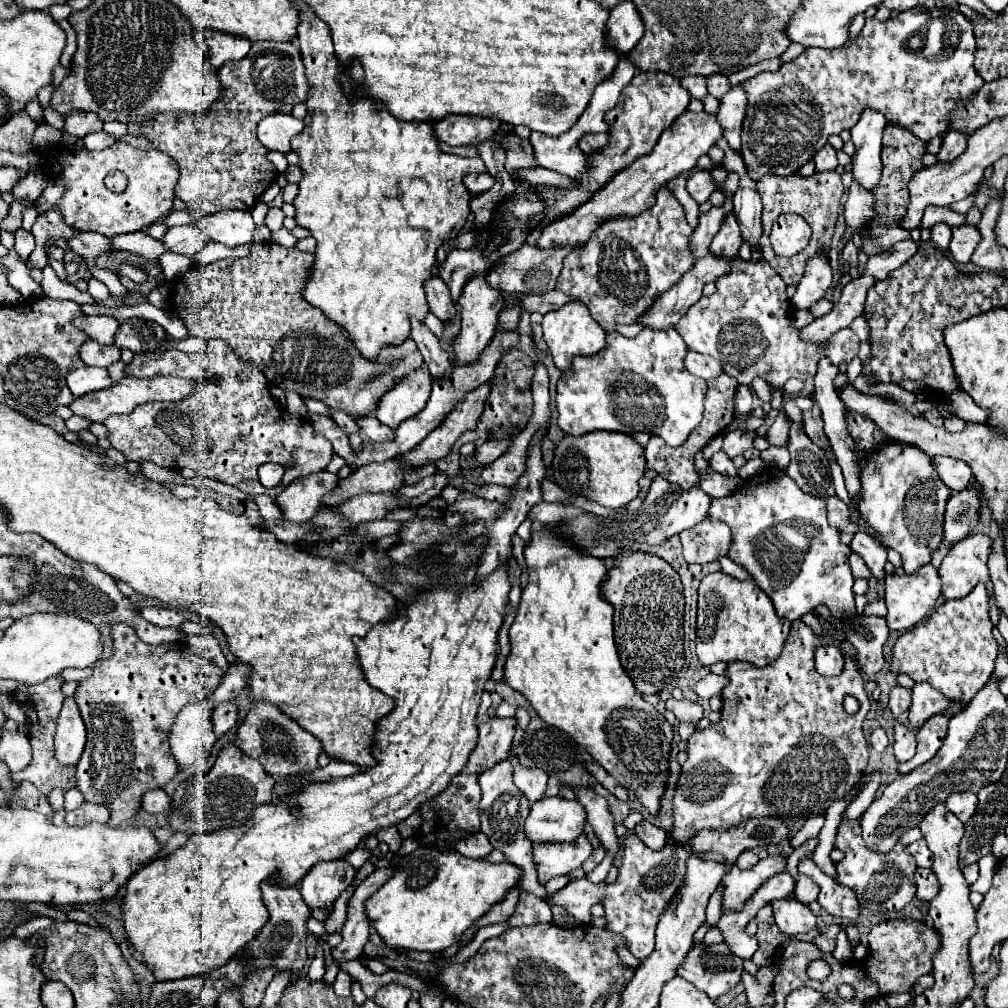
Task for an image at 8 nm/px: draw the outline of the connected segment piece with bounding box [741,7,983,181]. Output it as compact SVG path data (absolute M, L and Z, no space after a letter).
M917 7L883 23L877 19L867 19L859 37L845 47L811 47L805 49L795 61L783 63L775 73L759 73L743 81L749 105L743 119L741 157L749 177L759 181L765 173L795 173L819 149L823 149L831 133L851 129L865 107L881 111L889 123L909 129L925 143L937 135L945 135L951 125L951 111L957 107L957 103L967 101L971 95L975 95L975 91L979 91L979 87L983 87L983 79L973 67L975 53L977 41L973 35L973 25L963 13L949 9L927 11Z

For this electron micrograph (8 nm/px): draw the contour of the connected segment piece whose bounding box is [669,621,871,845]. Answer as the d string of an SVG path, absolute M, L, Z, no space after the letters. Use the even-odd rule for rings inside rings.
M795 621L791 627L791 633L787 637L787 643L783 645L781 655L765 665L765 667L755 667L753 663L745 663L745 661L733 661L727 667L727 677L731 679L729 685L723 689L723 709L721 709L721 721L717 725L709 725L703 731L697 731L691 735L691 739L687 741L687 761L681 765L681 775L679 781L675 785L675 795L673 795L673 831L669 835L673 845L685 845L687 841L691 841L701 829L731 829L739 823L745 823L749 819L761 819L761 817L777 817L777 819L785 819L787 825L793 825L797 821L807 821L811 817L823 817L825 811L829 809L829 805L837 799L843 799L863 777L867 763L869 763L869 747L865 743L863 731L861 731L861 723L865 719L865 715L869 713L871 707L871 699L865 693L865 685L857 667L857 659L855 659L855 647L849 641L837 641L831 635L815 635L805 623ZM823 645L839 645L843 649L845 655L845 673L841 673L839 677L823 677L817 673L815 669L815 649L823 647ZM845 695L853 695L859 699L861 709L855 715L847 715L843 711L843 697Z

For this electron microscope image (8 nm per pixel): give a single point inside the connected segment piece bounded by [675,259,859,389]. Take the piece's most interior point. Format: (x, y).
(746, 325)

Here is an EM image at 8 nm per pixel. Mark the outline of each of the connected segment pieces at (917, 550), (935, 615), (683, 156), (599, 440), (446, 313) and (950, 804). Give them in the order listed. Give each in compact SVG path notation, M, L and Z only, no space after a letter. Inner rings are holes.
M895 439L883 441L867 453L867 463L865 463L865 469L861 471L861 483L863 483L863 503L859 503L861 515L869 523L869 527L881 535L881 543L889 549L895 549L901 555L905 573L913 573L921 565L929 563L931 553L941 545L943 511L945 511L947 497L951 495L951 489L939 479L935 471L933 457L923 453L919 447L911 443L903 443ZM907 503L911 503L911 517L905 511Z
M979 583L967 597L945 601L923 621L905 631L893 645L891 671L907 673L913 681L929 681L937 691L955 701L969 701L983 687L995 667L997 643L989 619L989 595Z
M685 111L683 115L679 115L679 119L671 127L667 127L663 131L663 135L659 137L657 145L653 147L653 151L649 155L635 159L629 167L619 171L615 175L615 179L607 181L599 191L595 191L587 203L579 205L569 215L549 223L543 229L541 237L537 241L537 247L539 249L583 247L589 241L589 237L603 223L607 223L619 215L635 217L635 215L641 215L643 211L651 209L655 205L657 191L661 187L665 187L673 177L677 177L681 173L689 173L697 165L697 159L701 155L709 153L709 149L717 143L719 137L723 137L723 127L719 125L715 115L709 115L707 111L701 111L701 113Z
M589 431L581 437L565 435L555 445L555 481L569 493L581 493L603 507L621 509L639 493L639 479L645 473L643 447L619 431Z
M433 275L431 279L427 279L427 283L423 287L425 287L427 301L429 301L429 309L441 321L453 319L457 313L457 305L453 303L453 299L449 295L449 287L443 283L443 279L439 275Z
M955 791L945 801L947 809L951 809L961 823L967 823L977 809L977 795L971 791Z

